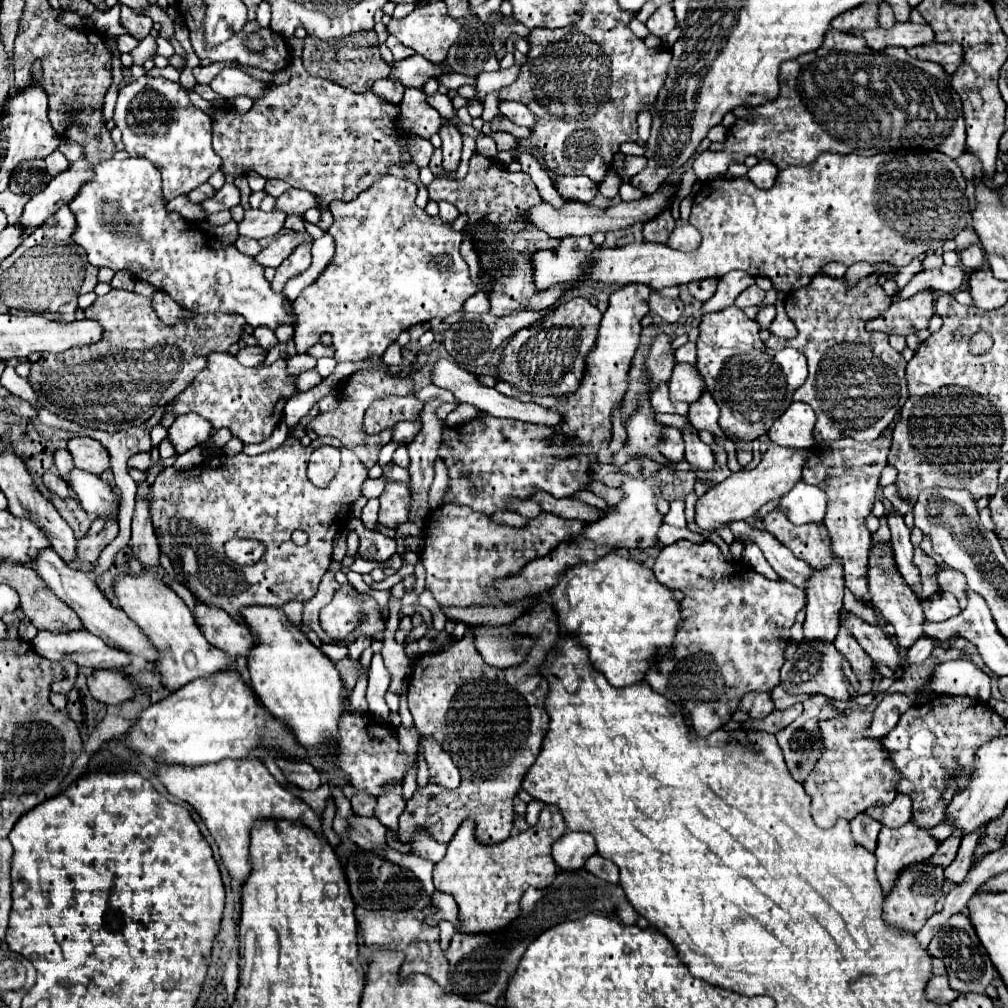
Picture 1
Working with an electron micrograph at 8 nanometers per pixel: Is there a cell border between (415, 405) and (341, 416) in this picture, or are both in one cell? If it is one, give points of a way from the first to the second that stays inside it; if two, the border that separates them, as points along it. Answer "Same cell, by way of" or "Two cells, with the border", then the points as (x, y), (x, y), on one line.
Two cells, with the border (378, 434), (365, 434), (363, 430), (363, 418), (367, 408), (374, 401), (384, 400), (392, 395), (404, 396), (414, 392)

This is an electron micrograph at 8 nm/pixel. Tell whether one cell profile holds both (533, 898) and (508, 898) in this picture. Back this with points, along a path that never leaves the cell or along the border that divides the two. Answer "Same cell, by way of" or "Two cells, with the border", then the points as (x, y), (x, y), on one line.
Two cells, with the border (459, 930), (475, 934), (500, 932), (518, 917), (520, 912), (519, 902), (524, 893), (530, 887), (538, 889), (549, 887), (559, 870)

